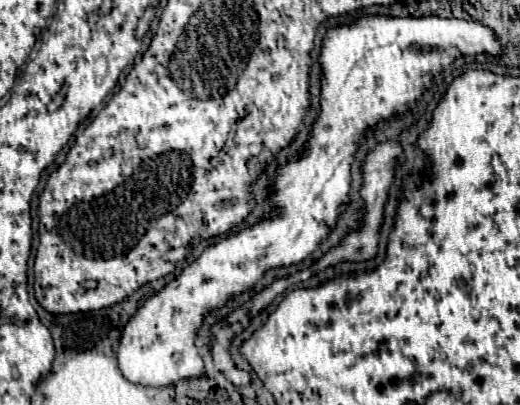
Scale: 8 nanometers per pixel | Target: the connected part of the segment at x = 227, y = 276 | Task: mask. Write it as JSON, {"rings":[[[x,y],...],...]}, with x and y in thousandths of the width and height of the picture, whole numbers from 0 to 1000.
{"rings":[[[698,40],[667,64],[648,64],[629,79],[617,128],[617,168],[621,168],[621,217],[617,217],[617,291],[610,296],[598,346],[594,375],[567,400],[556,400],[533,420],[529,435],[529,479],[521,484],[521,504],[537,514],[521,528],[521,538],[471,563],[456,578],[429,588],[425,598],[390,617],[390,627],[356,662],[340,691],[321,701],[310,721],[275,746],[263,775],[237,810],[237,830],[225,864],[229,914],[233,923],[260,948],[275,953],[329,953],[344,938],[390,933],[390,879],[383,874],[375,840],[379,820],[390,805],[390,790],[406,765],[429,760],[444,736],[479,721],[490,701],[502,696],[506,677],[517,662],[544,662],[560,652],[575,652],[594,637],[610,607],[633,583],[644,563],[648,538],[656,533],[656,509],[675,499],[675,405],[690,360],[706,341],[706,321],[721,316],[733,301],[756,296],[787,272],[798,272],[813,227],[829,212],[833,188],[863,168],[883,138],[917,138],[940,133],[960,138],[967,128],[960,89],[933,59],[910,49],[879,49],[879,44],[744,44],[744,40]]]}

